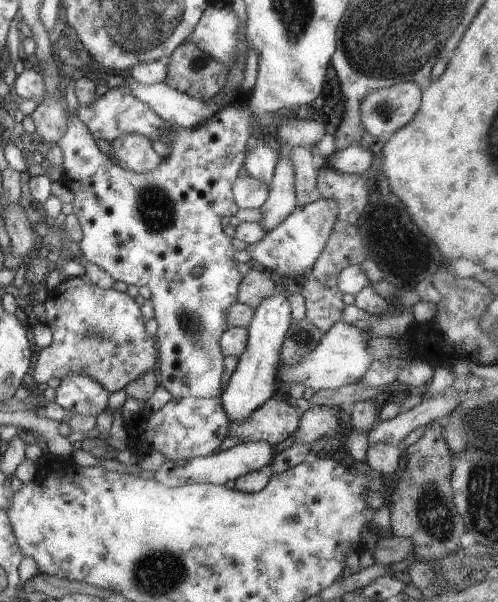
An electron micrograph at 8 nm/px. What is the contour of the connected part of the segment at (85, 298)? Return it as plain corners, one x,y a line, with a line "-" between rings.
86,275
66,277
58,286
49,291
43,301
46,315
45,324
51,330
51,343
40,350
32,370
32,380
40,389
49,378
63,379
68,375
79,374
95,380
106,392
123,388
147,370
152,370
156,362
154,340
144,328
145,319
138,305
126,292
112,288
94,286

